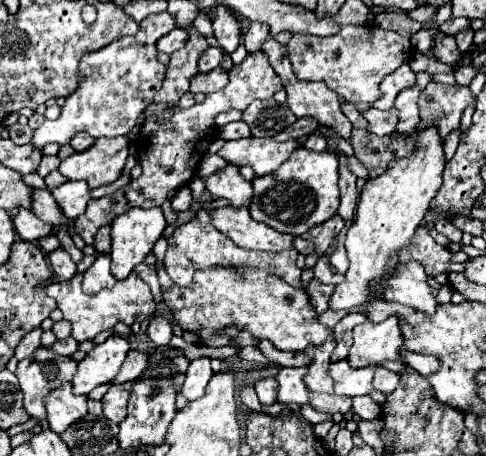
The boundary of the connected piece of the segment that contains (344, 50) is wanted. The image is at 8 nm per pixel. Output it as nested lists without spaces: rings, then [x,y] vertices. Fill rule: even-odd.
[[[376,24],[342,26],[334,36],[306,36],[294,34],[288,42],[292,70],[300,80],[322,80],[346,102],[376,102],[380,96],[380,82],[408,60],[412,44],[408,38],[384,30]]]

